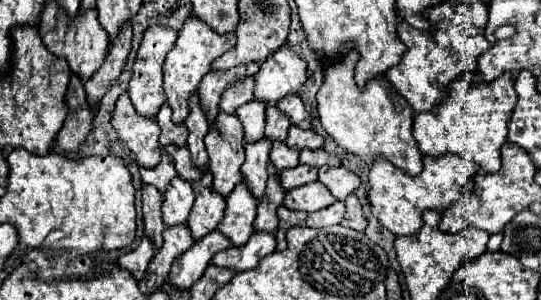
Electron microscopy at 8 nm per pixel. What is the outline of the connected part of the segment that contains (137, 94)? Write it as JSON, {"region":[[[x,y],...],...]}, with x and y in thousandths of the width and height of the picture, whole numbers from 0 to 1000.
{"region":[[[279,87],[268,100],[257,173],[253,173],[253,200],[246,220],[246,260],[238,273],[238,327],[250,353],[250,367],[264,387],[264,393],[287,393],[294,360],[309,340],[305,300],[301,300],[301,213],[309,180],[320,167],[327,140],[327,100],[320,93],[305,93],[305,87]]]}

